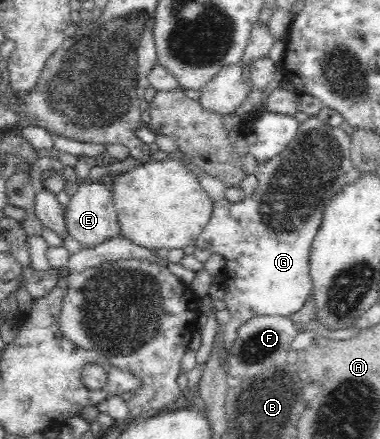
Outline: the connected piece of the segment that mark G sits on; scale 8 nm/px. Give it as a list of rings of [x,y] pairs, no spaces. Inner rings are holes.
[[[309,115],[304,123],[298,125],[297,135],[292,143],[289,143],[279,155],[275,155],[267,161],[258,163],[255,170],[255,175],[258,179],[258,187],[254,193],[251,195],[245,195],[243,201],[238,203],[230,203],[226,199],[222,201],[215,201],[214,209],[209,220],[209,223],[203,228],[201,235],[194,241],[193,245],[195,247],[200,247],[201,249],[206,249],[210,253],[217,253],[222,255],[225,259],[225,284],[226,292],[223,299],[223,305],[229,310],[232,315],[229,323],[226,323],[224,327],[220,329],[220,335],[222,336],[222,343],[224,345],[224,351],[232,347],[233,341],[235,340],[237,327],[243,325],[245,321],[253,319],[255,315],[283,315],[288,316],[295,311],[299,311],[303,307],[303,303],[307,301],[307,297],[311,294],[313,282],[310,274],[310,261],[309,252],[317,235],[317,230],[322,222],[322,217],[325,212],[326,206],[329,202],[333,200],[333,197],[340,191],[341,187],[345,185],[345,173],[353,167],[352,157],[351,157],[351,137],[348,135],[341,127],[330,127],[329,125],[323,123],[318,118],[318,115]]]

